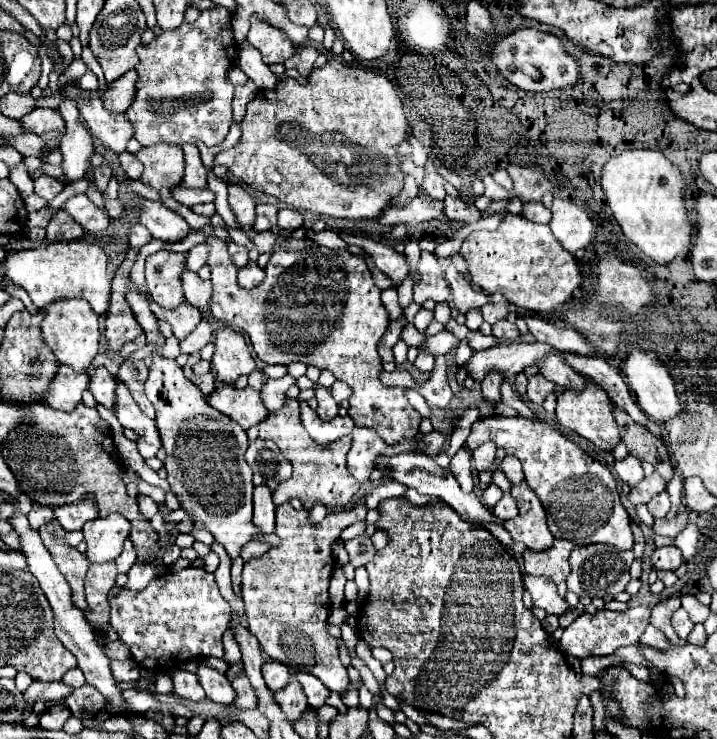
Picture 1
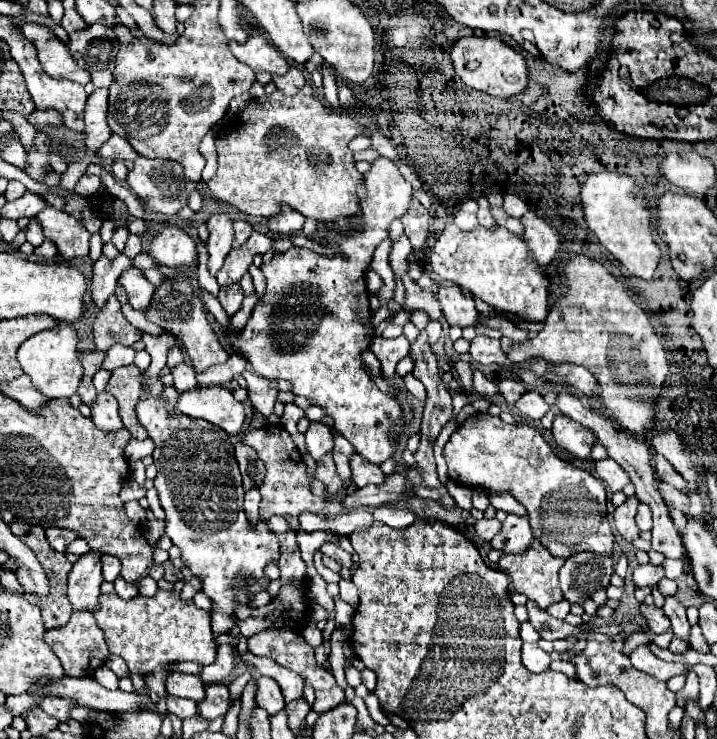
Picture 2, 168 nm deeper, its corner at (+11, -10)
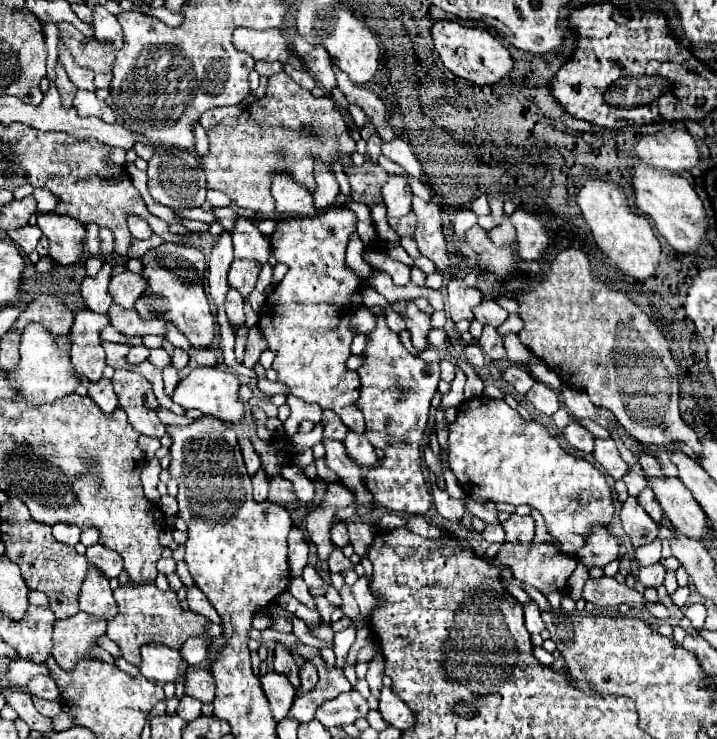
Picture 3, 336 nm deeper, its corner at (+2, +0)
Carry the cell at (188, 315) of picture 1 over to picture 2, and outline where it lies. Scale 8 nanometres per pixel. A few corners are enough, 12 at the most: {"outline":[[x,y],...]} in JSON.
{"outline":[[163,330],[159,336],[141,332],[151,364],[145,372],[149,384],[143,390],[159,394],[159,372],[167,364],[177,338]]}

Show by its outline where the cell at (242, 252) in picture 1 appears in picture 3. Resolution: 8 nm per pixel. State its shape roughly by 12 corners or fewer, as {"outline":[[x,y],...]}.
{"outline":[[234,260],[228,284],[246,298],[254,290],[260,266]]}

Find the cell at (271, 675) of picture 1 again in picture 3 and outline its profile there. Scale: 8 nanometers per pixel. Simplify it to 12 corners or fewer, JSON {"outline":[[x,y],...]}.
{"outline":[[276,672],[260,676],[274,720],[284,720],[294,686]]}

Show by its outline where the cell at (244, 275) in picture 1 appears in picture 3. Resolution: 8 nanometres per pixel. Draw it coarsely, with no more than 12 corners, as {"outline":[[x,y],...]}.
{"outline":[[234,288],[224,308],[232,328],[246,322],[244,298]]}

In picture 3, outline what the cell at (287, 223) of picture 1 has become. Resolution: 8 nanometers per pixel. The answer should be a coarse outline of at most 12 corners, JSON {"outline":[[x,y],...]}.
{"outline":[[286,174],[272,180],[276,212],[312,216],[312,194]]}

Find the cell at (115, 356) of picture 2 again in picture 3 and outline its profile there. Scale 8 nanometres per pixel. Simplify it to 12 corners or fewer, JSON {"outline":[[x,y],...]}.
{"outline":[[138,344],[130,348],[126,360],[140,364],[150,356],[146,346]]}

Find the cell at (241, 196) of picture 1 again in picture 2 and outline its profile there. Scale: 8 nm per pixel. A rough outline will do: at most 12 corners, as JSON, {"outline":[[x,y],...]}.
{"outline":[[227,214],[207,220],[209,270],[215,276],[235,240]]}

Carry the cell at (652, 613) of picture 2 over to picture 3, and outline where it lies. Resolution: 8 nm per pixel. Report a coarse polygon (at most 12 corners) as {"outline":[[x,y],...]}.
{"outline":[[610,576],[588,578],[582,598],[596,606],[646,608],[644,596]]}

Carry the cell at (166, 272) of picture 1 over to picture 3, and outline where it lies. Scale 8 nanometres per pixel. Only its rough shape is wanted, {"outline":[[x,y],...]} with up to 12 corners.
{"outline":[[128,270],[112,276],[108,294],[114,304],[132,308],[146,280]]}

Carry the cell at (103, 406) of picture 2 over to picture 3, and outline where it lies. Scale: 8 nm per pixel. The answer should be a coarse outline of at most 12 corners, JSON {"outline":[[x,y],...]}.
{"outline":[[108,378],[88,384],[88,396],[112,414],[118,398]]}

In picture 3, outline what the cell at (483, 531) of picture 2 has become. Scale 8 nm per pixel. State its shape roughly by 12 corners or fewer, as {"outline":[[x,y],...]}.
{"outline":[[500,524],[486,526],[482,532],[486,542],[504,542],[504,530]]}

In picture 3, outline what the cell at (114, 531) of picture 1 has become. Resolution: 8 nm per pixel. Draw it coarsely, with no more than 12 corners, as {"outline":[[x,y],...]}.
{"outline":[[94,566],[82,584],[80,610],[102,620],[118,614],[108,578]]}

